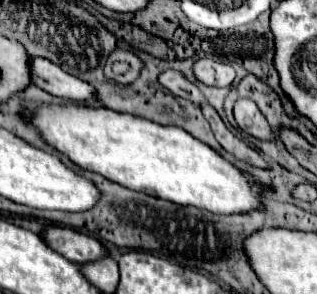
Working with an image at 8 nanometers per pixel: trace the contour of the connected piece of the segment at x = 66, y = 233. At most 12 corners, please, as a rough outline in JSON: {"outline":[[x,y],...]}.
{"outline":[[63,226],[41,232],[45,244],[75,264],[107,256],[93,236]]}

